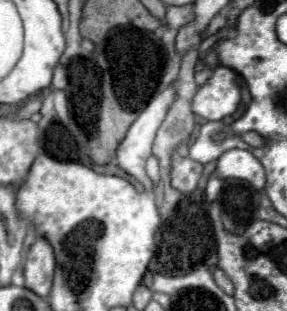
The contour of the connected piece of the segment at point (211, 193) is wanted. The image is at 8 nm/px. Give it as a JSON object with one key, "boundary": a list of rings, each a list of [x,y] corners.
{"boundary":[[[210,175],[210,179],[208,179],[208,187],[206,187],[206,199],[208,199],[208,203],[214,203],[214,201],[218,199],[220,187],[222,187],[222,181],[216,179],[214,175]]]}

